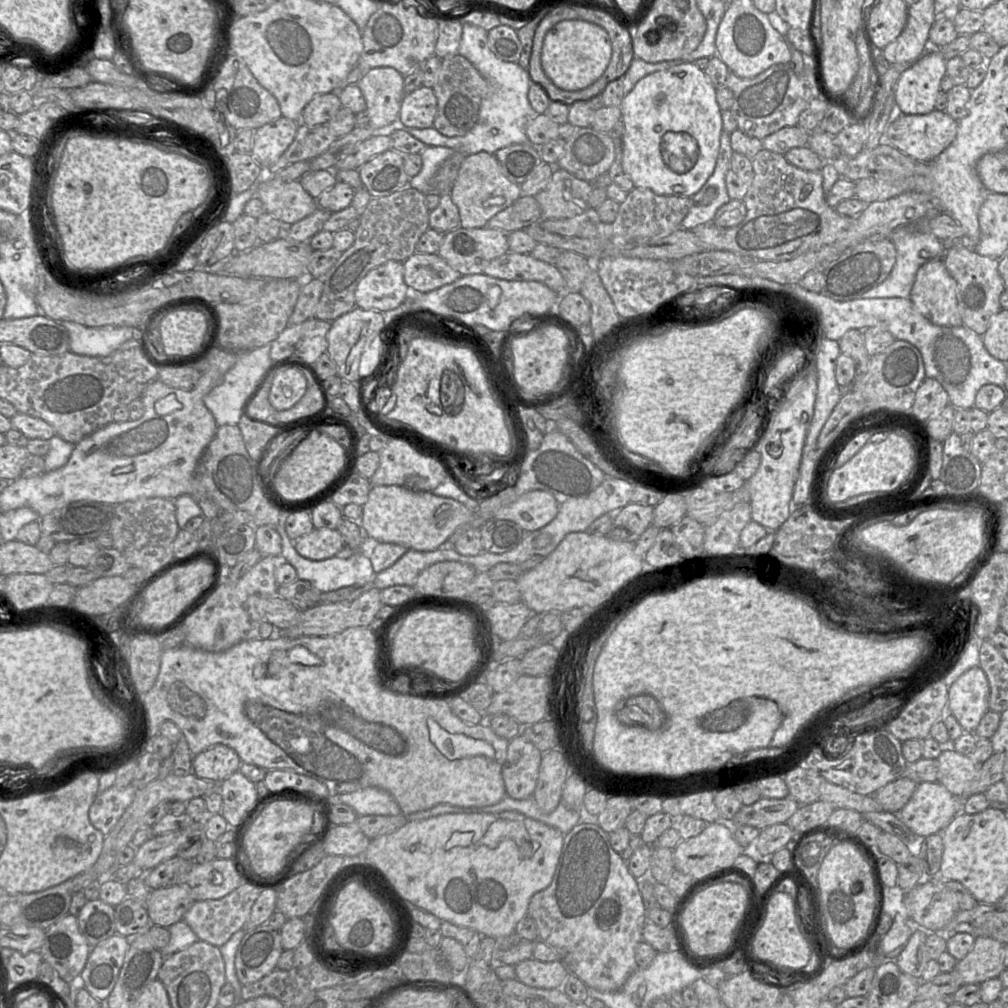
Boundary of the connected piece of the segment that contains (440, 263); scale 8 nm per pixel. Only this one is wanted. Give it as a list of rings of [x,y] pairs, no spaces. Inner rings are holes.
[[[415,252],[404,262],[404,280],[412,293],[426,293],[462,276],[438,253]]]

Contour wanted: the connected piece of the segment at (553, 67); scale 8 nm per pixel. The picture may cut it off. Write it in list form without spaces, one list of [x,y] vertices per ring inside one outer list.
[[[564,20],[545,35],[541,49],[541,66],[545,77],[557,88],[578,91],[589,87],[603,75],[611,55],[611,40],[602,27],[585,20]]]

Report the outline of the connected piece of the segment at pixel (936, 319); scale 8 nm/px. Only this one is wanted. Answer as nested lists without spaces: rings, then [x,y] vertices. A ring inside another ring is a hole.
[[[941,258],[930,259],[918,269],[909,299],[916,310],[935,325],[962,325],[956,282]]]

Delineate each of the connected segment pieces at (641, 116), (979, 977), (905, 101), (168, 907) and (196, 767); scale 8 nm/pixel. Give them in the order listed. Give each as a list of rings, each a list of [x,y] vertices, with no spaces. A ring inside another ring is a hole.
[[[681,63],[643,77],[625,96],[619,106],[625,125],[622,167],[634,187],[650,189],[657,195],[682,197],[692,197],[703,187],[716,167],[723,131],[716,90],[695,63]]]
[[[977,936],[967,955],[955,965],[964,984],[981,984],[998,977],[1006,969],[1004,965],[1005,944],[984,936]]]
[[[926,51],[900,75],[895,90],[896,112],[926,115],[935,110],[946,61],[939,51]]]
[[[172,885],[152,889],[145,906],[152,924],[168,928],[181,921],[194,902],[187,886]]]
[[[217,744],[194,756],[192,773],[206,781],[222,782],[239,771],[241,763],[235,750]]]

